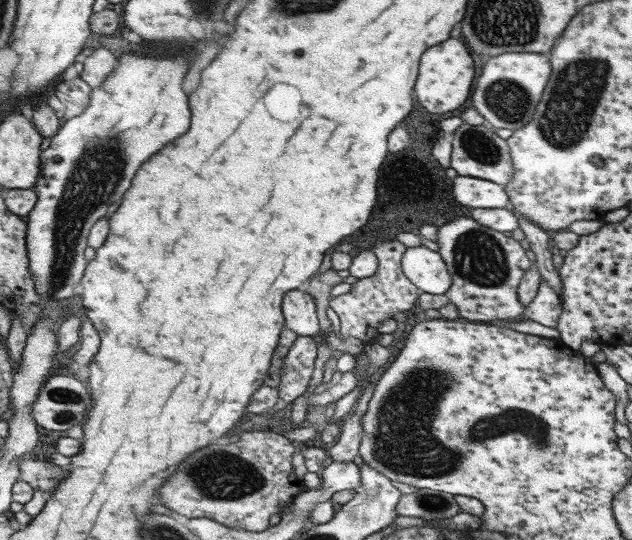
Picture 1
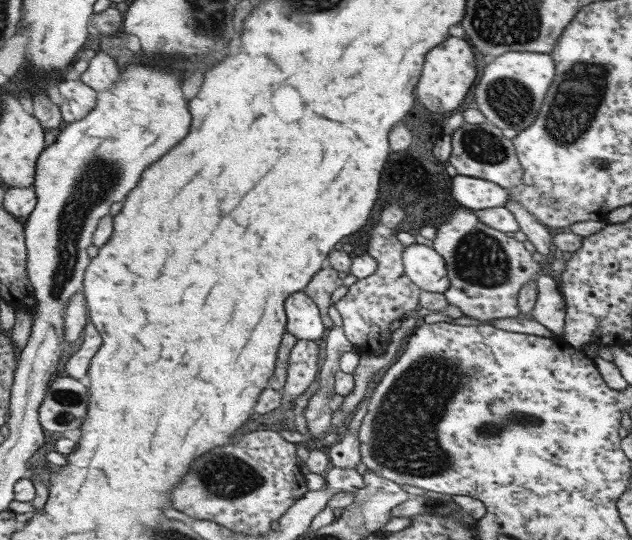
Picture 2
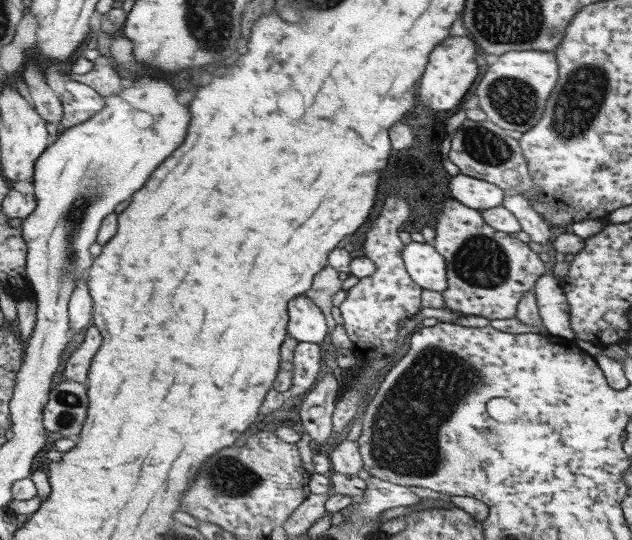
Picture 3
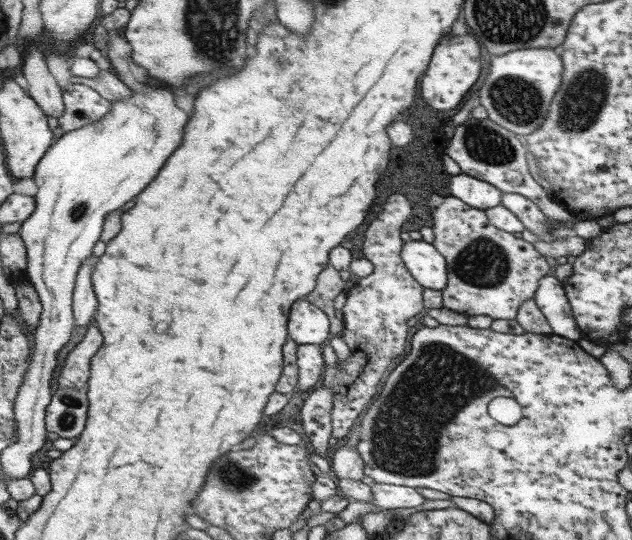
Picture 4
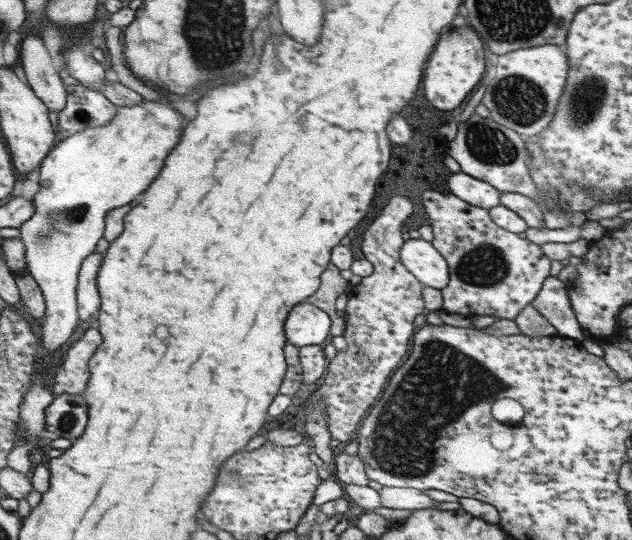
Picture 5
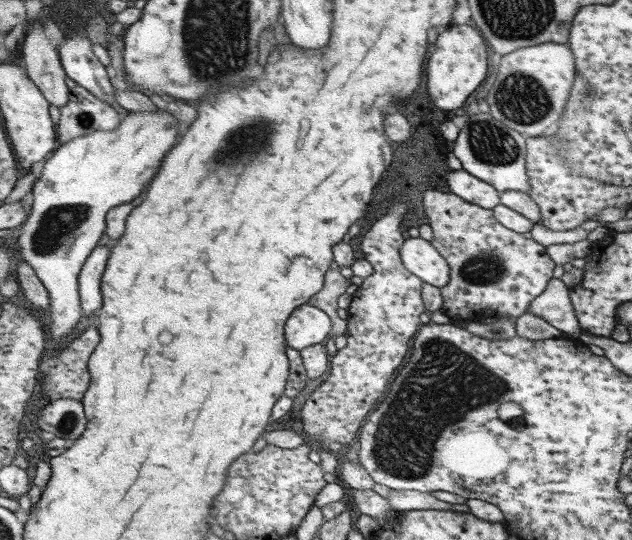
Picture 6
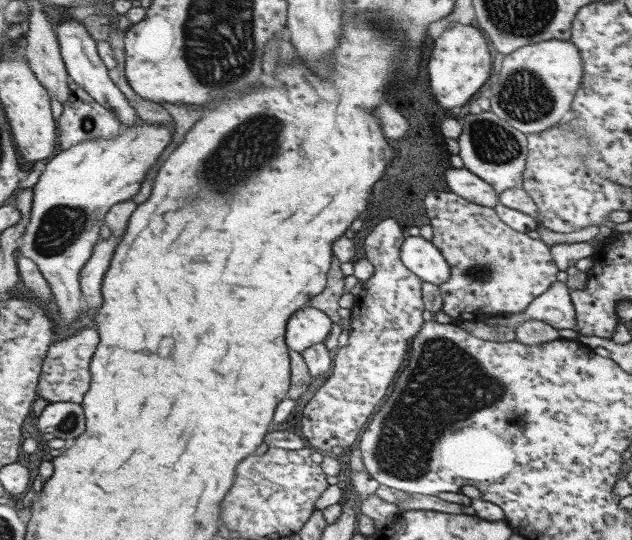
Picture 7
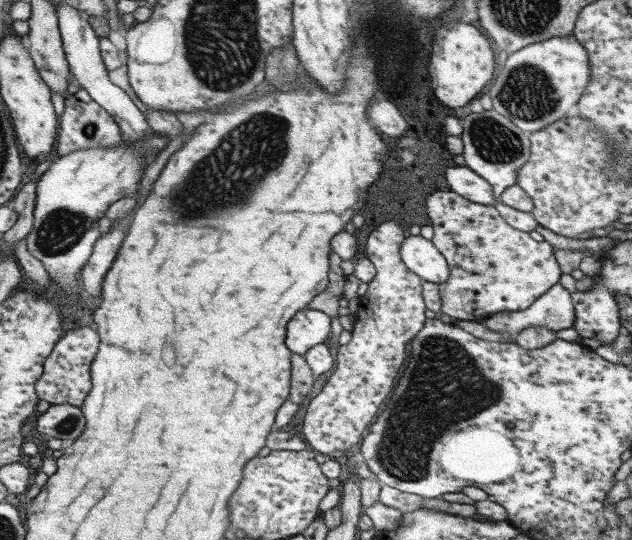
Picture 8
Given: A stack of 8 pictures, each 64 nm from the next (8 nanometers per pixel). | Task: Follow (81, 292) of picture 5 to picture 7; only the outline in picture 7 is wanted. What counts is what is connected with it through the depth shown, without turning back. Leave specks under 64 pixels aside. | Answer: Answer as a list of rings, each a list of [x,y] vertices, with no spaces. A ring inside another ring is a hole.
[[[111,235],[107,239],[101,239],[94,248],[94,254],[83,267],[81,275],[81,284],[86,304],[93,309],[95,306],[103,304],[103,294],[101,294],[101,284],[103,276],[107,274],[111,260],[115,256],[119,238]]]

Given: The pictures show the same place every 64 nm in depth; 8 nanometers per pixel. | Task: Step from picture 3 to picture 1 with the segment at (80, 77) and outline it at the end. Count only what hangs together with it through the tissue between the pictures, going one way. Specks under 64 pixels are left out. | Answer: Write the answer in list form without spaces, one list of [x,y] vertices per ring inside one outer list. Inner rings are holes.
[[[99,47],[86,57],[84,65],[85,68],[79,76],[92,89],[97,89],[103,85],[109,74],[113,74],[114,68],[118,66],[118,60],[113,52],[109,52],[107,48]]]

